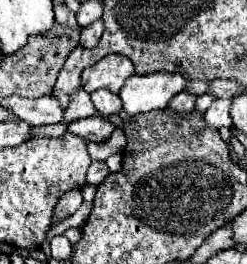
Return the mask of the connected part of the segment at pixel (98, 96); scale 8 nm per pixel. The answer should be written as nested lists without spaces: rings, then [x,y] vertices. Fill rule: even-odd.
[[[98,89],[92,93],[92,101],[94,101],[94,107],[100,115],[104,117],[110,117],[110,115],[116,115],[122,111],[122,101],[116,93],[110,93],[106,89]]]

